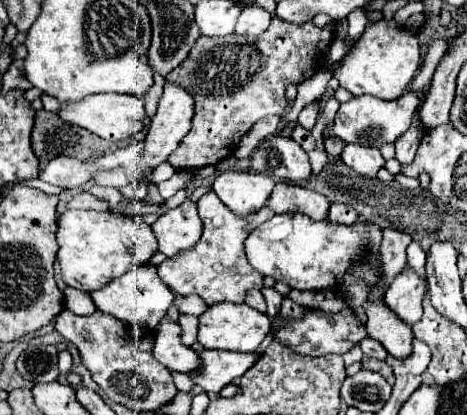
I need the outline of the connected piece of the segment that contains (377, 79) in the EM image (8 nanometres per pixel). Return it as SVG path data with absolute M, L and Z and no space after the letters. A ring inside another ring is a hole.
M377 21L365 27L355 49L341 61L335 79L355 97L373 95L379 99L397 99L407 91L419 65L419 39L395 21Z

